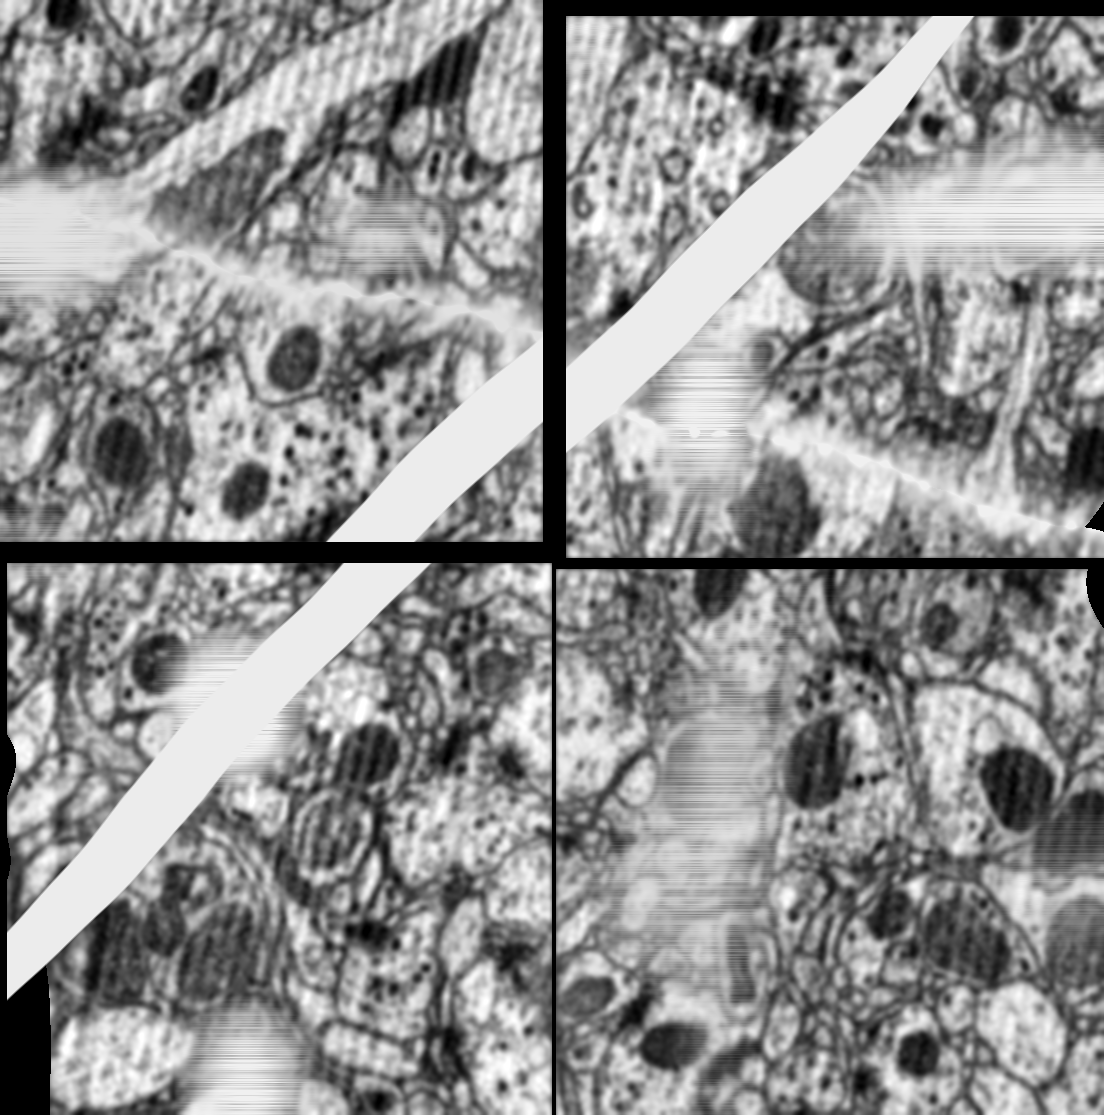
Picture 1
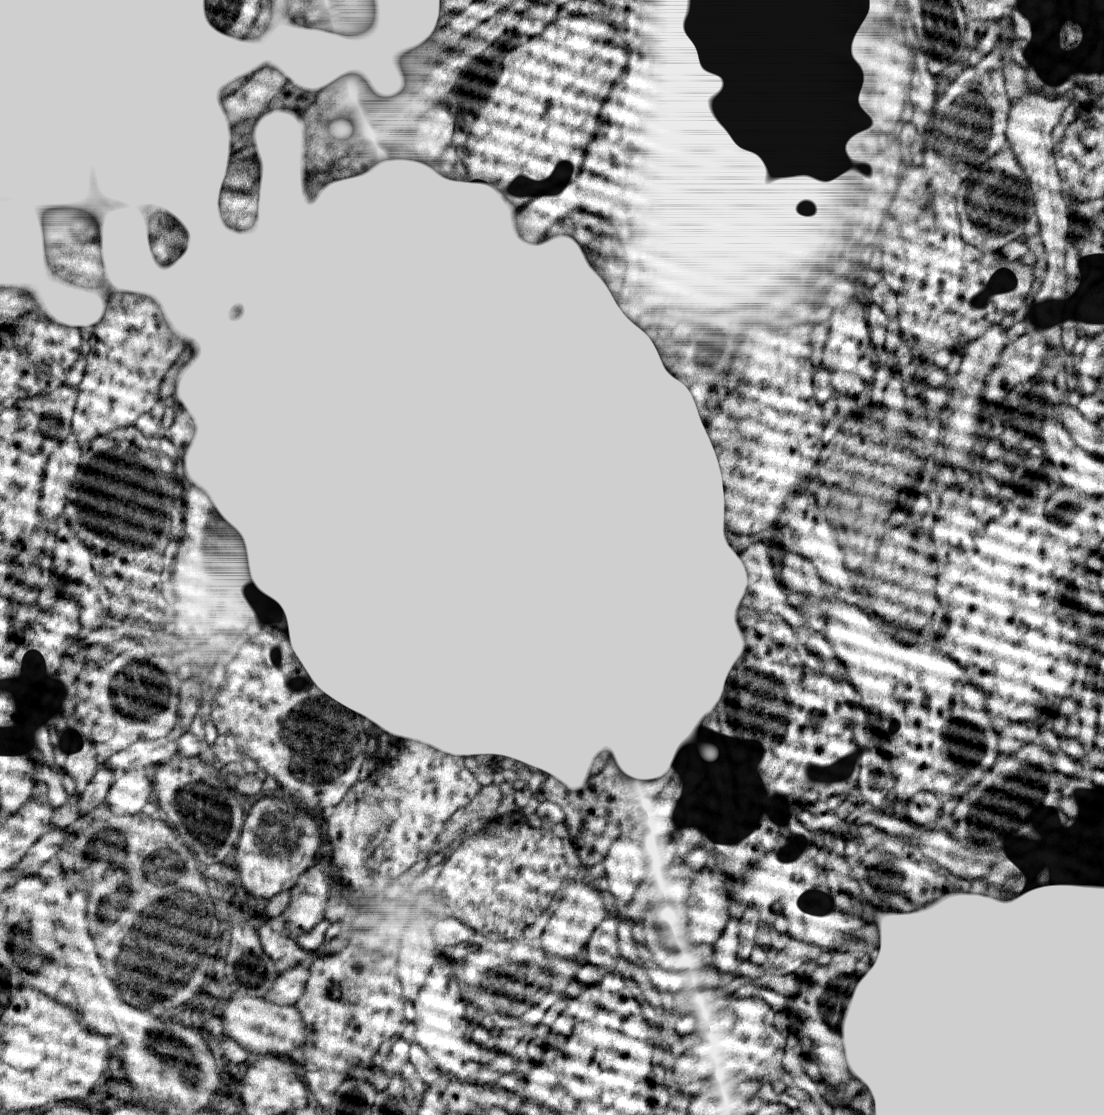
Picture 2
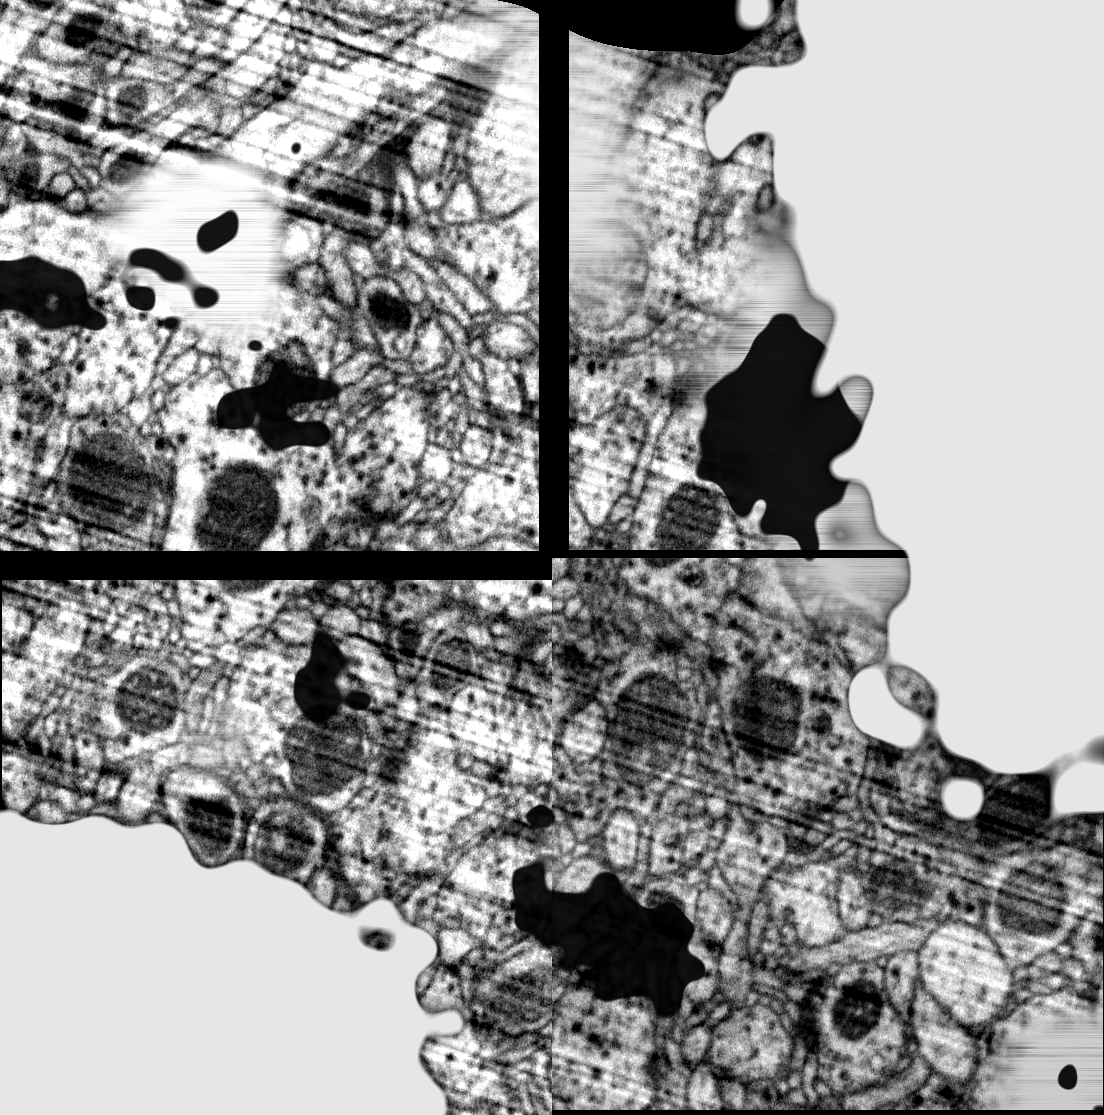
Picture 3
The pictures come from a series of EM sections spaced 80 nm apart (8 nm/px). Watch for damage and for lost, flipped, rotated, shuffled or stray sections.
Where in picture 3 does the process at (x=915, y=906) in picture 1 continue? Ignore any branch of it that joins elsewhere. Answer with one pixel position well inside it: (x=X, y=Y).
(x=807, y=897)

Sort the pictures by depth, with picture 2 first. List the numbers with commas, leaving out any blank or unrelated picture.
2, 3, 1

